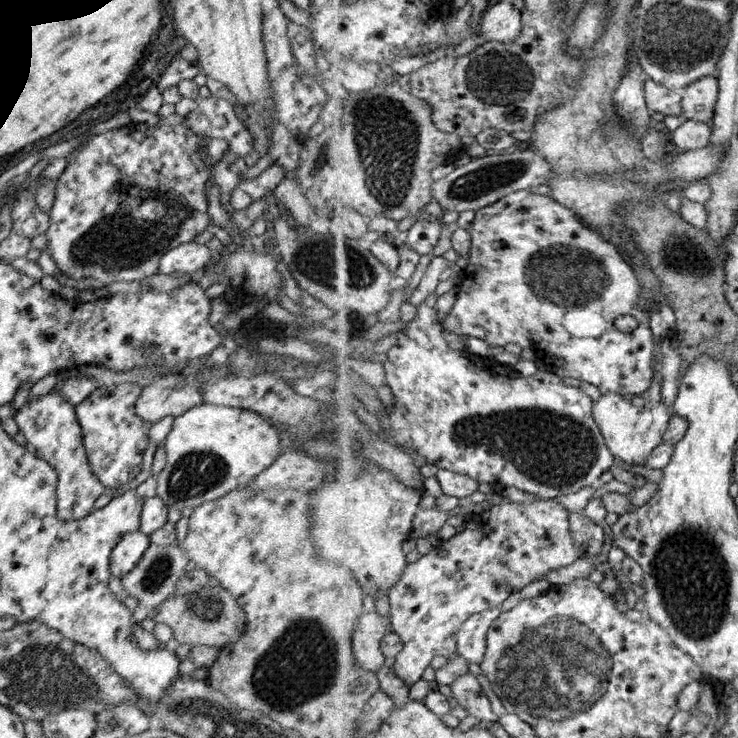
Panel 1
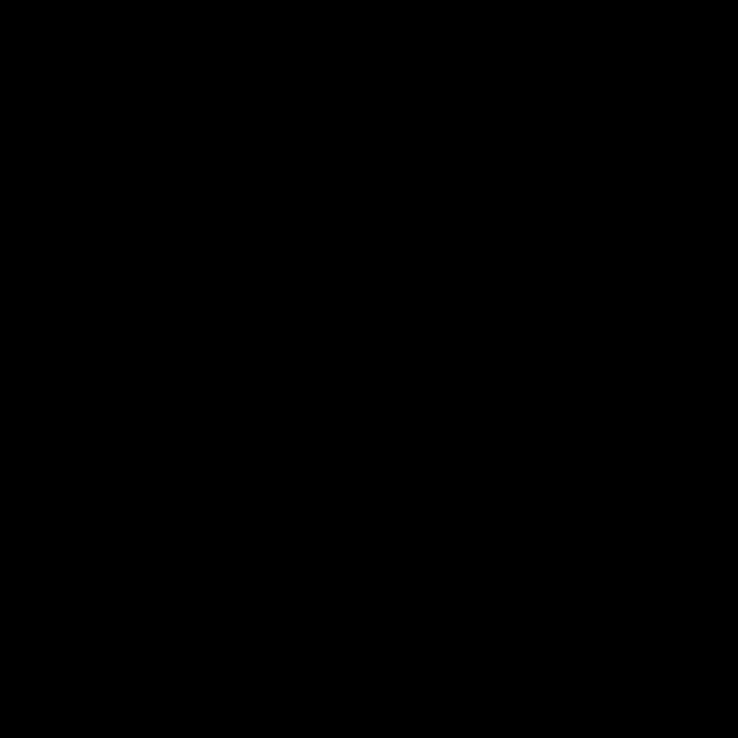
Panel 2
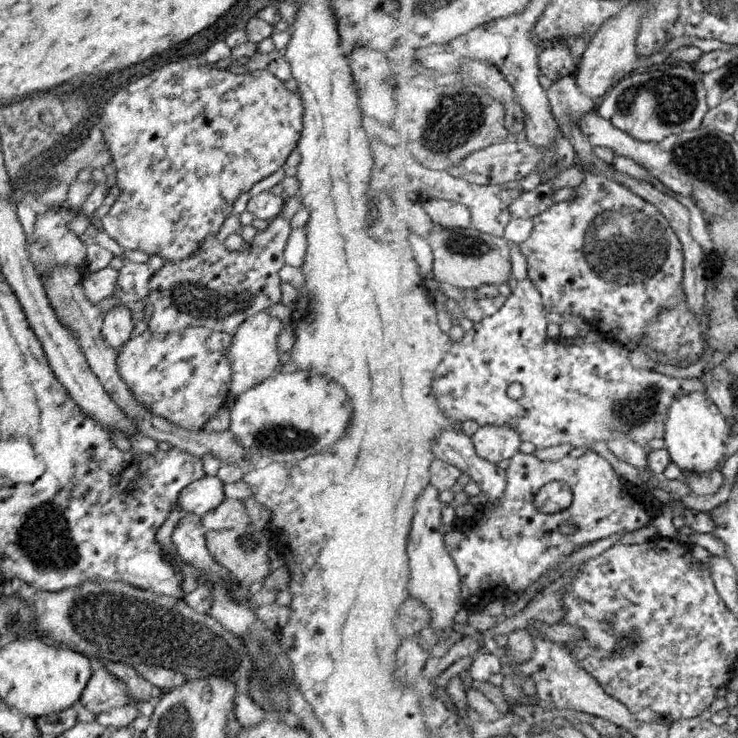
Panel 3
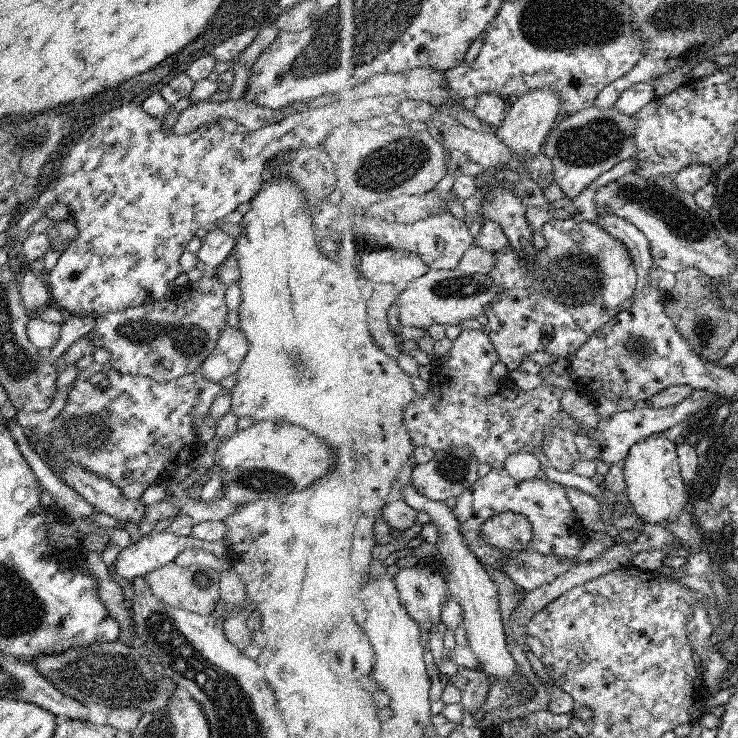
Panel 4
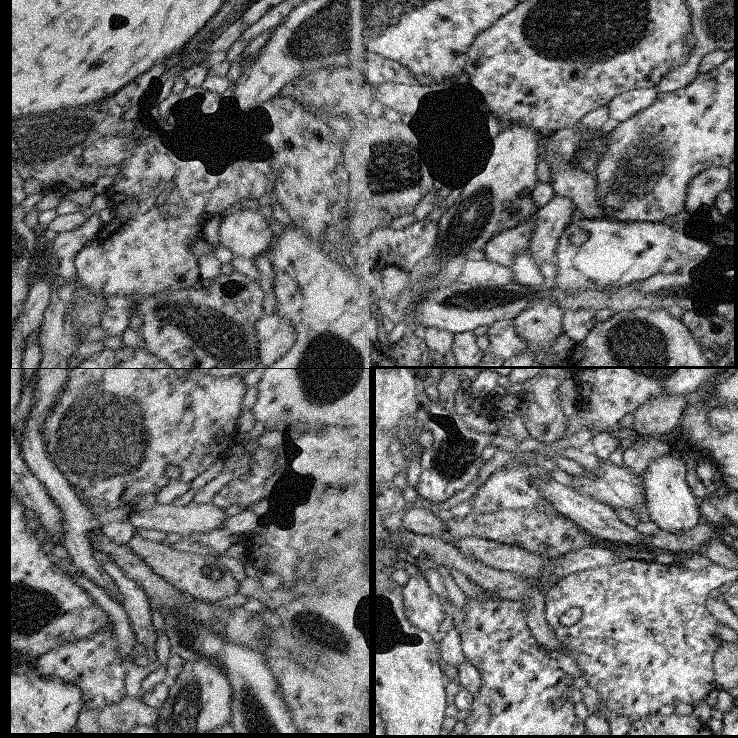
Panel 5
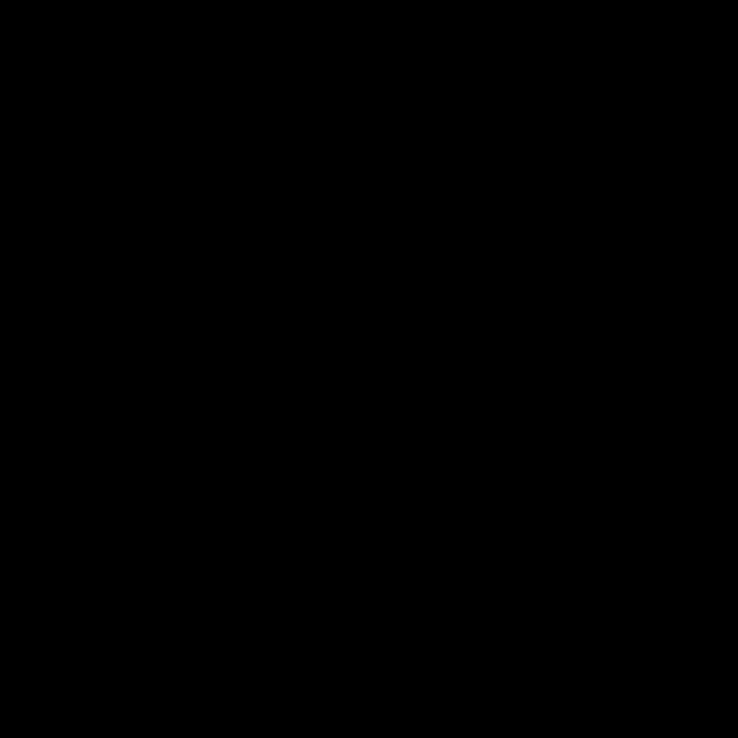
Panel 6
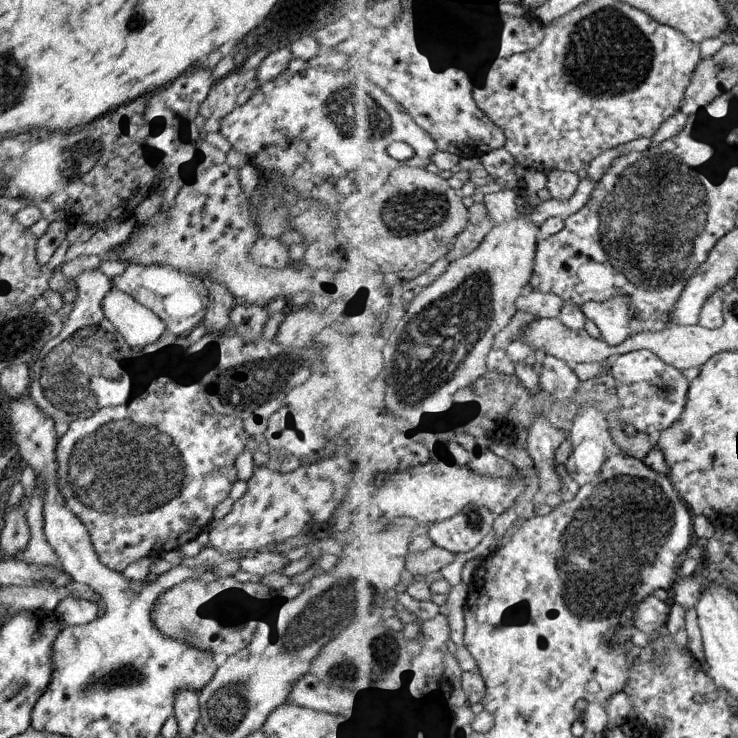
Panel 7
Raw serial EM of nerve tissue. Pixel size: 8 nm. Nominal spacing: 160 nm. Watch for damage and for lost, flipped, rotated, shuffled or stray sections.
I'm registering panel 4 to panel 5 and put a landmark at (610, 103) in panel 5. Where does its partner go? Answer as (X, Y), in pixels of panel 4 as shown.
(603, 100)

